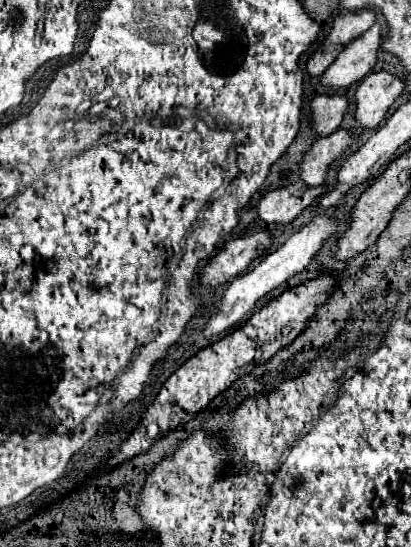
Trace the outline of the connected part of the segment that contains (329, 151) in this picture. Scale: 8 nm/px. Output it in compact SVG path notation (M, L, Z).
M337 129L327 137L319 137L309 151L305 153L301 165L299 165L299 177L307 187L319 187L325 181L325 173L329 165L347 151L347 147L353 143L355 135L345 129Z

